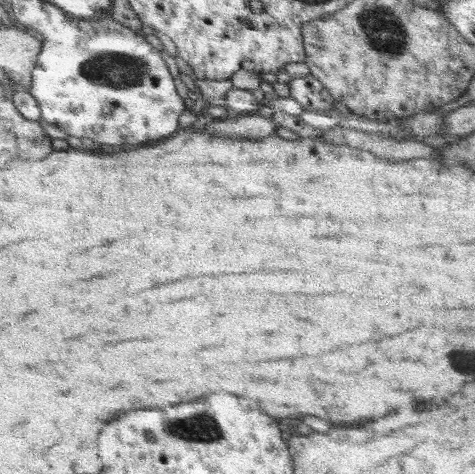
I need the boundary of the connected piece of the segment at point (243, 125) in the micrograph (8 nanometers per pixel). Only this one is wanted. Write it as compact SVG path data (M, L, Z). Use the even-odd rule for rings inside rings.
M253 113L237 119L216 120L205 127L203 126L202 130L218 137L227 136L228 138L260 140L274 135L276 127L271 118Z

